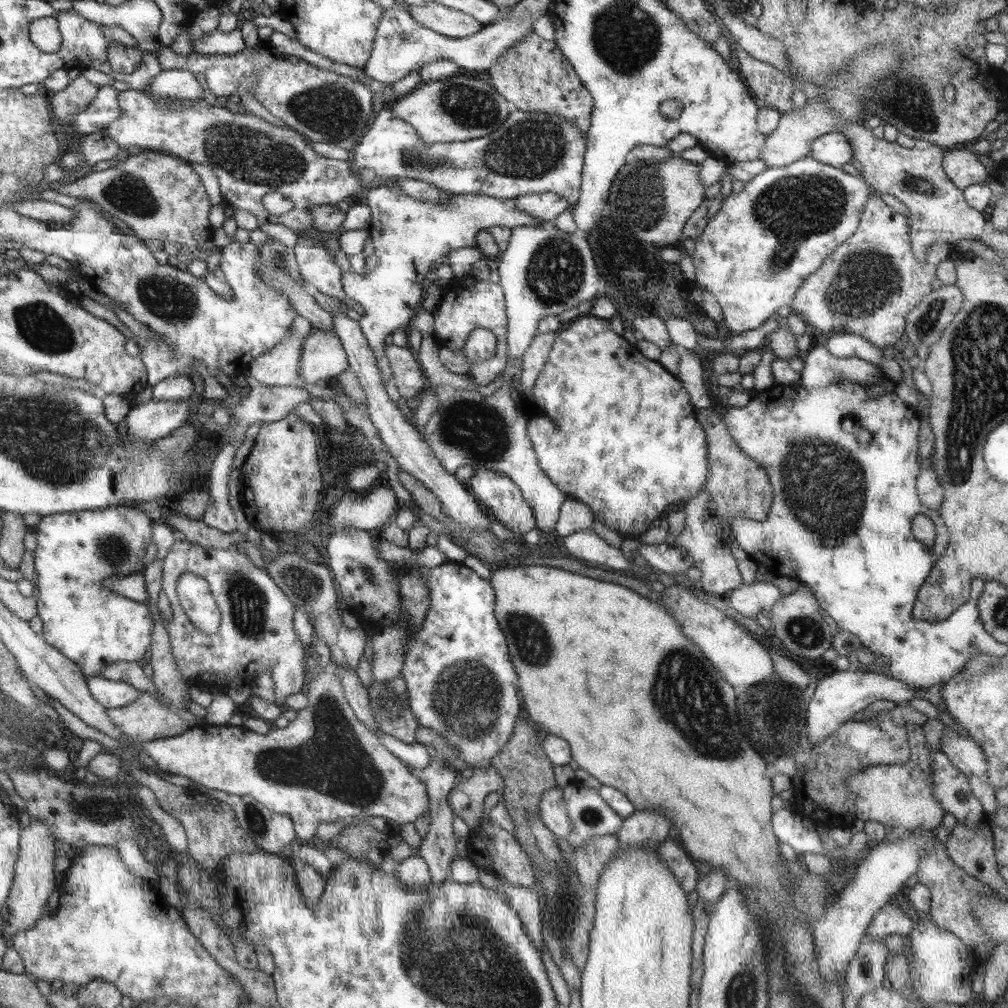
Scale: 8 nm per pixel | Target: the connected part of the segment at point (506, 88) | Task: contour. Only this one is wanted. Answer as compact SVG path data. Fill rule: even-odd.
M532 32L520 43L508 48L487 71L490 84L516 109L563 116L577 124L584 133L590 128L592 95L554 41L545 40Z

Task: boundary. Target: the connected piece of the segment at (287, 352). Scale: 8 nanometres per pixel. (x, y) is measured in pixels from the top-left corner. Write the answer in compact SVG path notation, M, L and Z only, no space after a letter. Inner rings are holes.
M297 316L292 324L292 332L276 347L271 348L268 353L258 356L254 359L252 363L245 368L245 375L253 376L256 380L259 380L262 384L266 386L296 386L298 388L303 388L308 391L314 397L321 397L323 400L333 400L336 403L342 405L344 411L351 409L350 398L345 394L342 396L334 393L330 387L325 387L324 385L316 384L306 384L299 373L299 362L301 359L301 350L303 345L303 340L310 335L310 330L312 330L312 325L306 318L302 316Z

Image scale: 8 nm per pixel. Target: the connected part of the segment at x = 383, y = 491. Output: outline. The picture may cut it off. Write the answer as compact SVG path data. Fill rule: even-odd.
M375 487L364 494L353 490L346 492L330 518L330 530L350 527L368 531L381 528L398 510L396 502L401 501L392 488Z

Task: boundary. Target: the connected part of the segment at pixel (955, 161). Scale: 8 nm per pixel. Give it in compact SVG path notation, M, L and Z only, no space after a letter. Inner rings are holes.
M971 148L948 150L944 155L942 169L946 177L962 190L973 184L989 183L994 174L986 171L986 166L978 161L977 152Z

